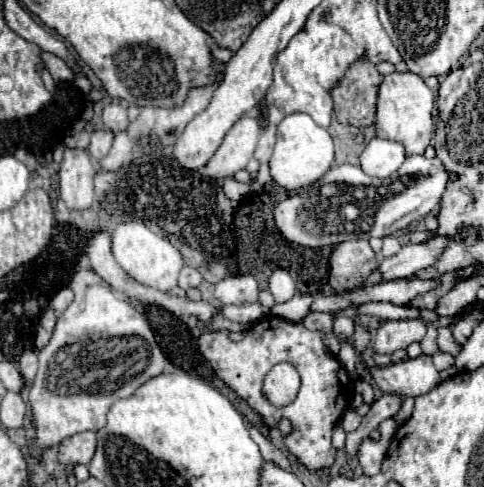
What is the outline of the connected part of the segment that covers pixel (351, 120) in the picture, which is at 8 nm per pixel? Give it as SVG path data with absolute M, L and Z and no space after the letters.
M361 58L349 66L341 84L331 90L335 116L341 124L349 126L371 126L375 122L375 104L377 92L383 76L377 72L377 66L367 58Z

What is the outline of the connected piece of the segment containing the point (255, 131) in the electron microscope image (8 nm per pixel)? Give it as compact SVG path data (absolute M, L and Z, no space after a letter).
M243 116L241 120L237 120L235 126L223 138L213 158L203 166L203 172L219 180L219 178L231 178L235 172L243 170L247 162L253 158L259 134L261 126L255 118Z

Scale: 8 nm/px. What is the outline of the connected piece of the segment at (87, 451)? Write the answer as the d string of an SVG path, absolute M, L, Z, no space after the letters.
M81 432L81 434L69 436L59 444L57 460L71 458L73 464L89 464L95 454L95 446L97 446L97 438L93 432Z

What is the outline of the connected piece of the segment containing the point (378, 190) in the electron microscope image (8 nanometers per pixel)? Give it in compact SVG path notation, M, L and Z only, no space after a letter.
M411 156L401 164L397 172L393 172L387 178L373 178L367 176L359 166L343 164L331 168L329 174L325 174L313 186L307 186L305 190L299 190L297 194L279 202L275 208L275 224L287 240L309 248L335 246L345 240L369 240L373 236L383 238L395 234L397 230L407 228L415 220L423 220L431 210L435 210L441 202L445 186L447 186L447 172L439 158Z

